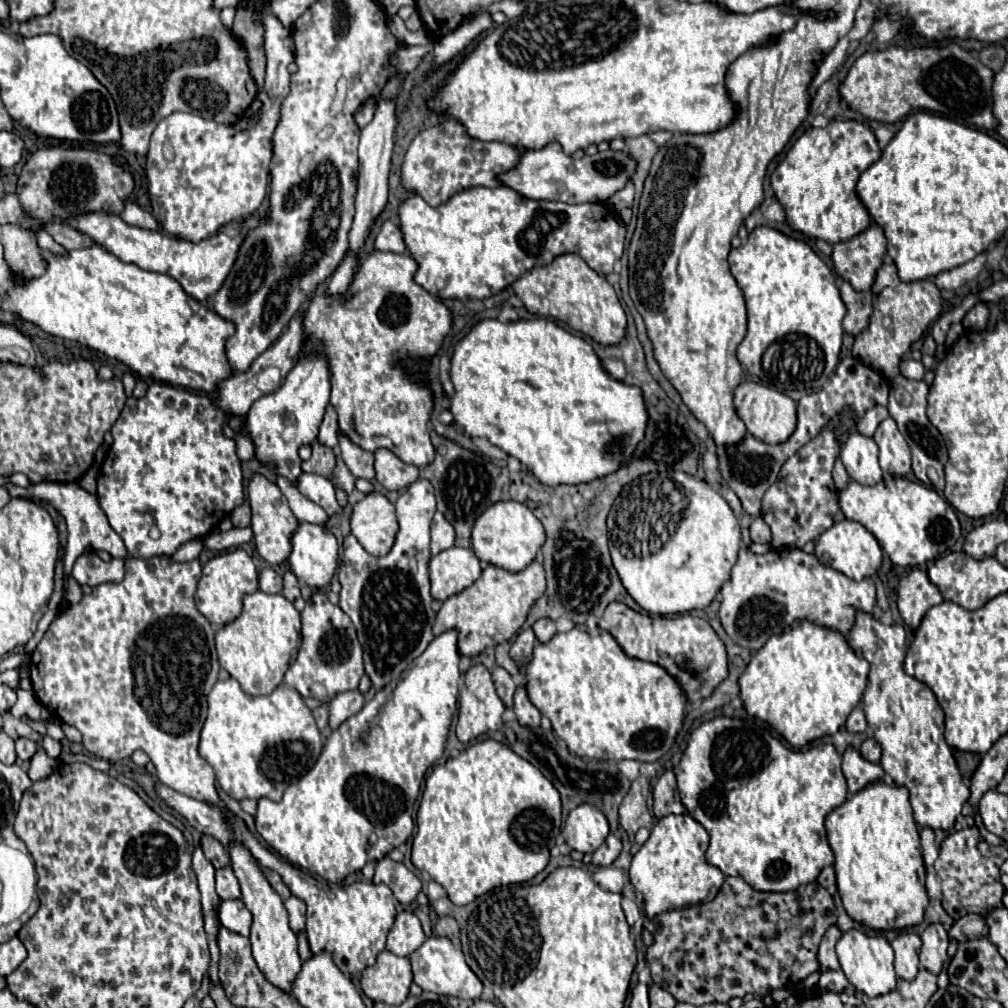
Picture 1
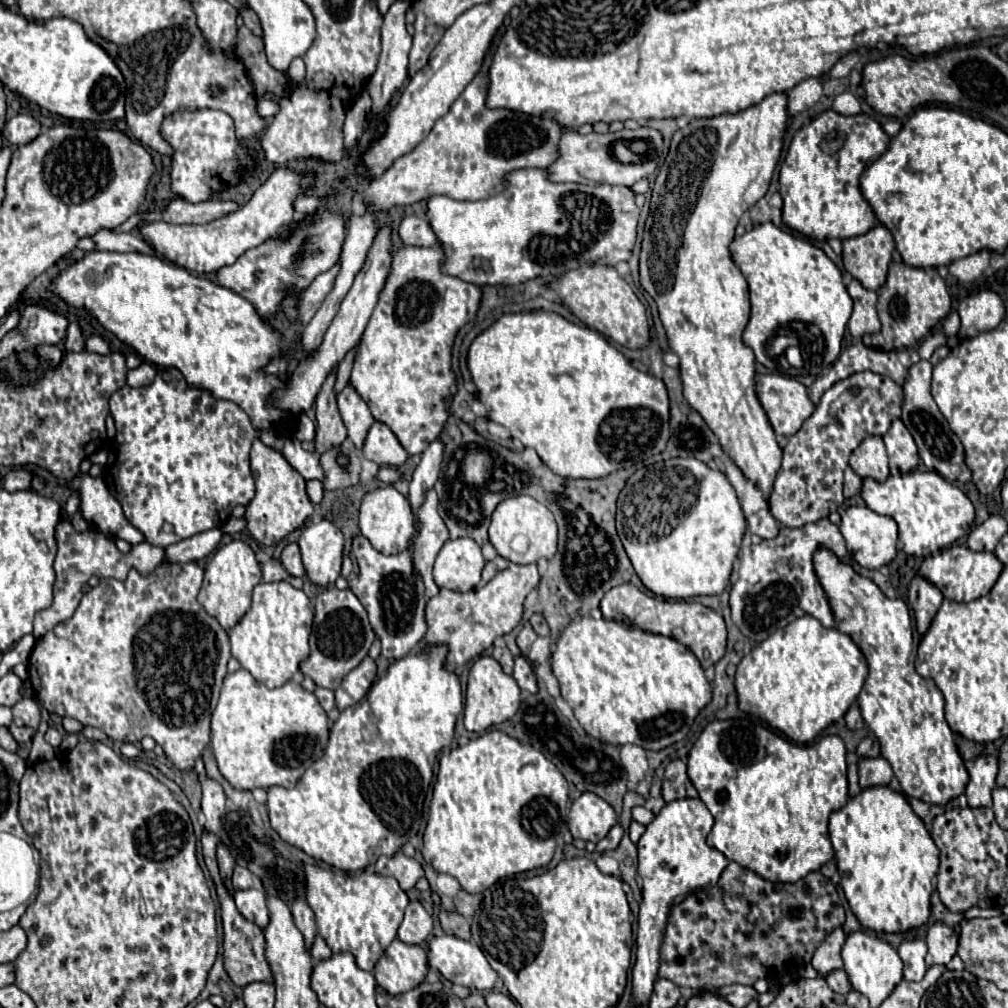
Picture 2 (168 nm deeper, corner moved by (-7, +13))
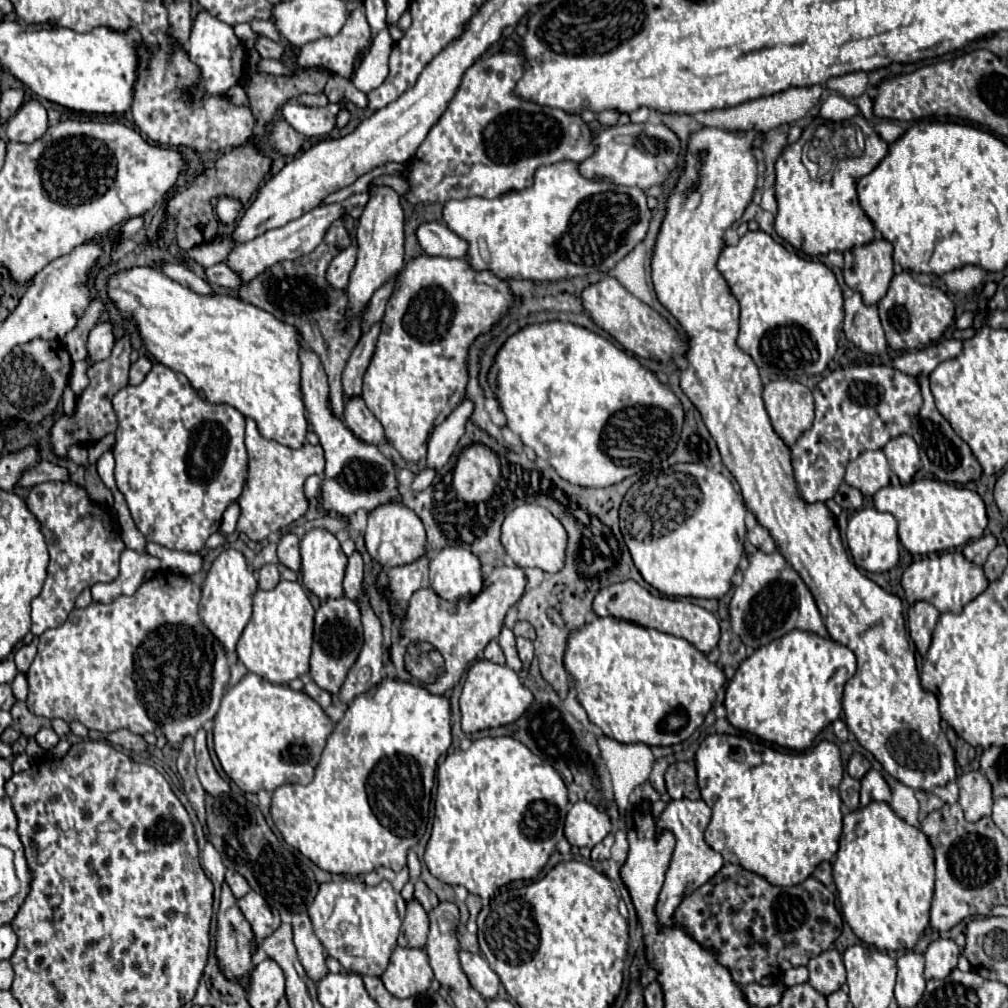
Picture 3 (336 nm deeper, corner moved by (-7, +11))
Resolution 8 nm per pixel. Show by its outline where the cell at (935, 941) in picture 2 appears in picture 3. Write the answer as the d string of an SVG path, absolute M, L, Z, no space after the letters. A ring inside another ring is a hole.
M935 939L925 951L925 977L945 979L955 967L961 951L953 939Z

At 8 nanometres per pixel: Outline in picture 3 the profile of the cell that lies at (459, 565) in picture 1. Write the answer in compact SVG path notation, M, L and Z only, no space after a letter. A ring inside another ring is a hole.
M445 547L429 563L429 581L431 581L431 589L445 601L459 601L461 597L467 597L467 595L475 597L477 593L481 593L481 587L483 587L481 563L469 549Z

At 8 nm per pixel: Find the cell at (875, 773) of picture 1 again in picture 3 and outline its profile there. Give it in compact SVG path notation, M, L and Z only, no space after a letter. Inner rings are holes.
M871 769L863 779L861 779L861 807L869 805L871 801L885 801L891 803L891 791L889 785L885 783L883 775L875 769Z

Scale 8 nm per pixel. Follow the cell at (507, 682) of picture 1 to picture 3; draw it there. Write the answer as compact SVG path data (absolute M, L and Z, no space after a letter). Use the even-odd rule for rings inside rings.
M491 641L485 649L483 649L483 657L493 661L493 663L499 663L499 665L505 665L505 657L501 653L501 647L497 645L497 641Z

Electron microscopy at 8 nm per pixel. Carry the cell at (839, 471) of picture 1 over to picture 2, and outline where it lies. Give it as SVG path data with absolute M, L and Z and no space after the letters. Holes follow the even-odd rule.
M847 467L845 469L845 487L843 487L843 495L849 499L849 497L853 497L853 495L857 495L859 493L859 489L861 489L861 477L851 469L851 467Z

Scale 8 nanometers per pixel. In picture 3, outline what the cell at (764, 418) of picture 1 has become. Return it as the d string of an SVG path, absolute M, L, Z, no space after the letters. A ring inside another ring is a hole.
M771 381L763 391L765 409L775 433L793 447L797 437L811 429L813 393L797 381Z

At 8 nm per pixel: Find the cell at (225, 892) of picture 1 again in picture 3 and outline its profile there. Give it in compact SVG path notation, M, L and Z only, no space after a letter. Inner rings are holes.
M227 871L225 873L225 883L229 885L229 889L233 891L233 895L239 899L245 893L249 893L249 883L245 881L245 877L241 877L237 871Z

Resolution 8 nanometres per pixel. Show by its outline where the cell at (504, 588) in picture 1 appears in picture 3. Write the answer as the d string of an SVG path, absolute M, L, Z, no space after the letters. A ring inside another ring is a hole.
M497 567L489 577L489 587L485 587L473 601L449 603L441 599L433 589L419 589L417 593L413 593L407 603L405 617L399 625L399 641L389 649L389 657L395 665L395 677L401 681L411 681L411 675L403 667L405 649L411 643L427 641L435 645L445 657L445 675L439 677L433 685L427 685L429 693L443 695L447 689L457 685L465 669L475 661L485 645L499 635L509 607L515 605L525 593L525 583L525 571L521 567Z

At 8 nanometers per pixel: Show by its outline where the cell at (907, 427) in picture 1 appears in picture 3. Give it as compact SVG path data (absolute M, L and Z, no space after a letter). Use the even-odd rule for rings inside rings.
M919 375L919 385L921 385L921 393L923 393L923 409L911 427L911 437L915 439L915 443L919 447L923 469L945 483L977 481L981 477L981 465L975 459L975 455L971 453L969 445L951 429L949 421L937 411L931 389L929 389L929 377Z

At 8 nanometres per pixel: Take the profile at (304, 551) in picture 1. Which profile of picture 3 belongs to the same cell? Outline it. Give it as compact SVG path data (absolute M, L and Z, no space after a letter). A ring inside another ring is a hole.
M313 529L301 539L301 569L305 587L319 599L343 597L347 557L337 537L325 529Z

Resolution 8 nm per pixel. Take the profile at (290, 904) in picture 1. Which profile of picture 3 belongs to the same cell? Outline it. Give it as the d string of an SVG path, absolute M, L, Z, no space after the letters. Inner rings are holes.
M307 913L293 915L293 933L295 933L295 947L299 953L299 961L305 973L309 975L309 979L317 983L321 977L325 977L327 965L325 965L323 945L315 937L313 925Z

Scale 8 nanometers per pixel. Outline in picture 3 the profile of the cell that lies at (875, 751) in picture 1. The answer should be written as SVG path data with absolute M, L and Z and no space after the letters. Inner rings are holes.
M855 753L855 755L851 757L849 765L847 765L847 773L849 773L853 779L861 779L869 769L871 769L869 761L867 761L863 755L859 755L859 753Z

